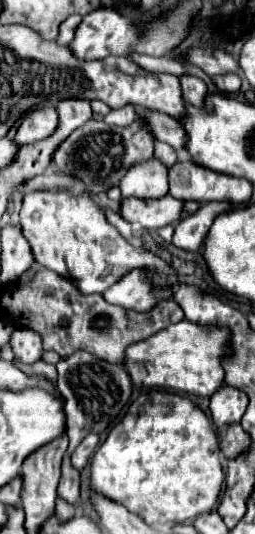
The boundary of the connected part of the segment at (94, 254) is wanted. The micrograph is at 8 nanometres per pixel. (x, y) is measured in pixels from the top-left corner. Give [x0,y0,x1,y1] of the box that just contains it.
[21,190,179,294]

